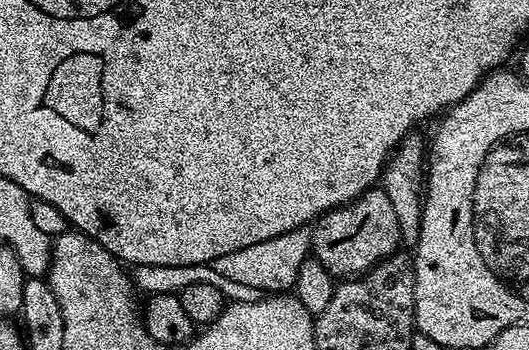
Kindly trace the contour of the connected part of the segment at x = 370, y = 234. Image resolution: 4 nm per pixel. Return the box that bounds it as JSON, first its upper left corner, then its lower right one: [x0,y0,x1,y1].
[311,187,401,279]

